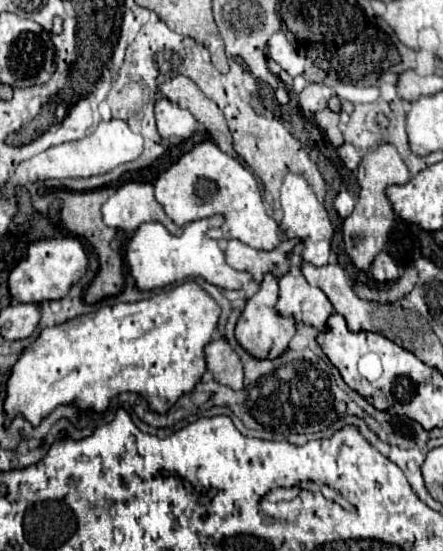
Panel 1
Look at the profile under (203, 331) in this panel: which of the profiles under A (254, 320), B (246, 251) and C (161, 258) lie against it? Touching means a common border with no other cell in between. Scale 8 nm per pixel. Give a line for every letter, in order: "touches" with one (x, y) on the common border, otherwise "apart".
A: apart
B: apart
C: touches (180, 282)

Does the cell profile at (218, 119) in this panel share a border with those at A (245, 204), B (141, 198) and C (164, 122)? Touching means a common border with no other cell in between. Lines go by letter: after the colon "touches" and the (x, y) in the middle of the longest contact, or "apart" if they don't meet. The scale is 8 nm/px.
A: touches (221, 149)
B: apart
C: touches (182, 106)

